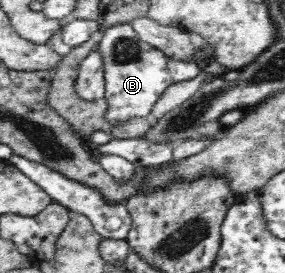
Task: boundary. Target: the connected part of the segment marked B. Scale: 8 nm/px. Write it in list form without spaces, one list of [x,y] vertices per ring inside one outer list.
[[[118,24],[104,29],[99,40],[100,50],[102,50],[102,60],[104,60],[105,95],[108,100],[108,120],[119,122],[132,116],[149,117],[152,106],[160,99],[160,96],[167,88],[170,88],[180,81],[190,81],[201,72],[200,61],[206,61],[208,57],[214,56],[214,46],[208,42],[204,47],[193,49],[193,54],[189,58],[174,58],[166,54],[164,50],[156,48],[146,41],[142,41],[138,33],[132,28],[131,24]]]

